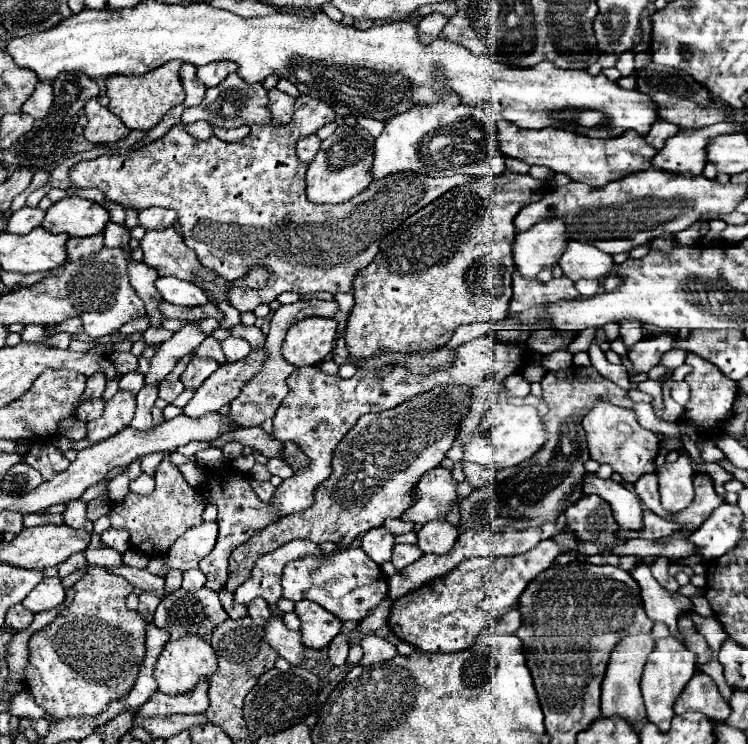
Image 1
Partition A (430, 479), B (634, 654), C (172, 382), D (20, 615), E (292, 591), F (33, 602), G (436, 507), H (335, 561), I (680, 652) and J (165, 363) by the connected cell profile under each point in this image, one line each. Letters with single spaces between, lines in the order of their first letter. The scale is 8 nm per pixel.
A G
B
C
D
E H
F
I
J

